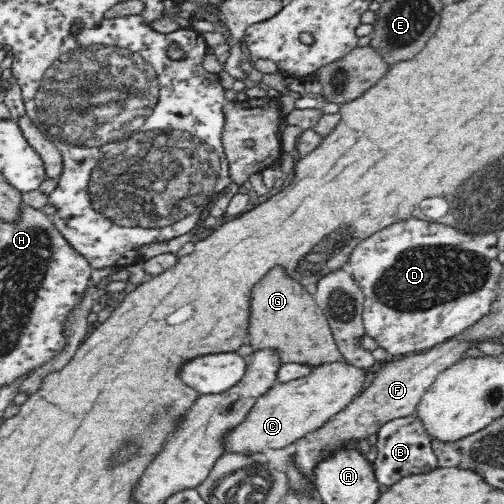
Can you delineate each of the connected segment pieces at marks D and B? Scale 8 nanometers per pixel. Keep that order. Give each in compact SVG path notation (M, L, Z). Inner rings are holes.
M410 218L406 222L398 222L394 226L388 226L386 230L380 230L378 234L374 234L374 238L366 240L362 246L354 250L352 256L350 256L350 262L348 262L348 268L352 268L352 277L365 297L363 323L367 335L376 340L378 346L384 348L390 357L400 356L408 353L418 353L425 348L436 346L444 339L452 338L462 330L466 330L466 327L472 326L474 322L478 322L478 319L490 311L491 302L495 300L496 296L494 286L498 285L499 275L503 270L503 265L497 260L499 253L498 240L499 235L496 234L463 234L454 230L454 227L442 225L440 221L430 222L428 220L424 222L424 220L416 220L416 218Z
M416 414L387 422L377 432L377 456L373 465L376 480L380 484L392 486L401 478L413 474L426 474L438 468L438 459L434 454L431 438L426 429L419 424Z

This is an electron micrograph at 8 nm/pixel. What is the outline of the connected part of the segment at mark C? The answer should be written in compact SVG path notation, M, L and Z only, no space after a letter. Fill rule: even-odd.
M329 362L320 367L314 368L310 374L290 382L275 383L268 392L257 400L257 404L250 409L244 422L241 422L236 429L229 434L228 444L225 446L226 453L242 453L251 456L252 453L262 452L268 448L284 448L291 446L298 438L306 436L309 432L324 426L335 414L338 414L345 406L348 406L352 399L362 390L366 382L366 373L369 370L363 367L356 367L344 362Z

